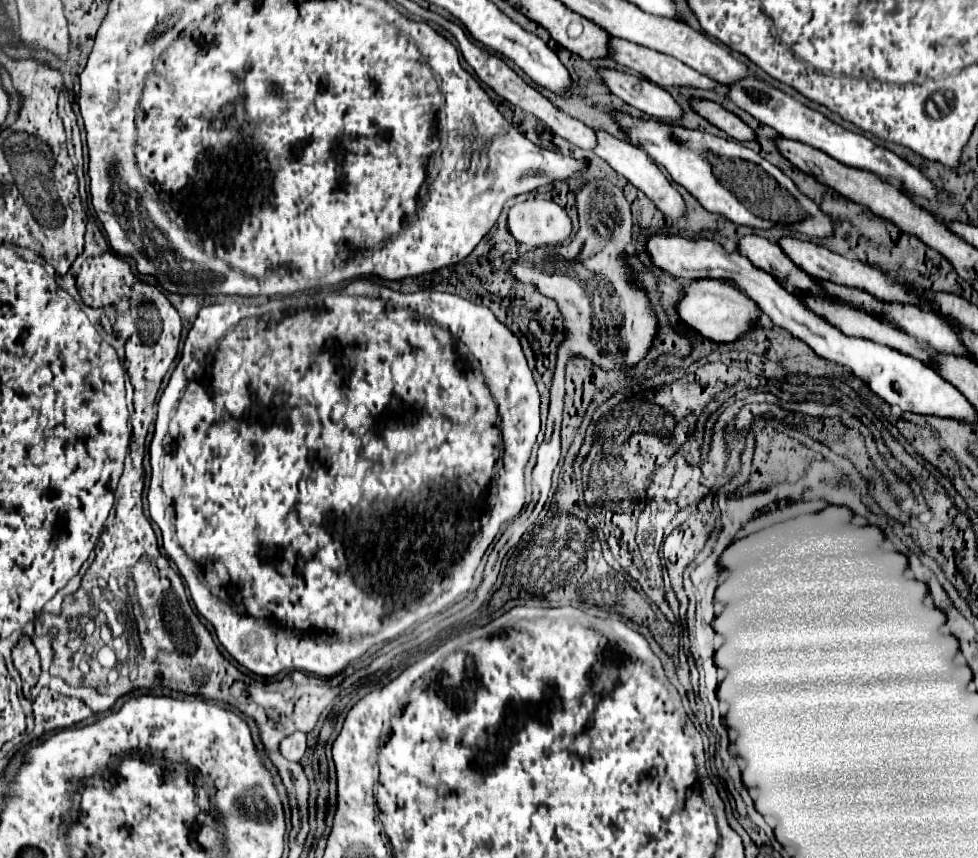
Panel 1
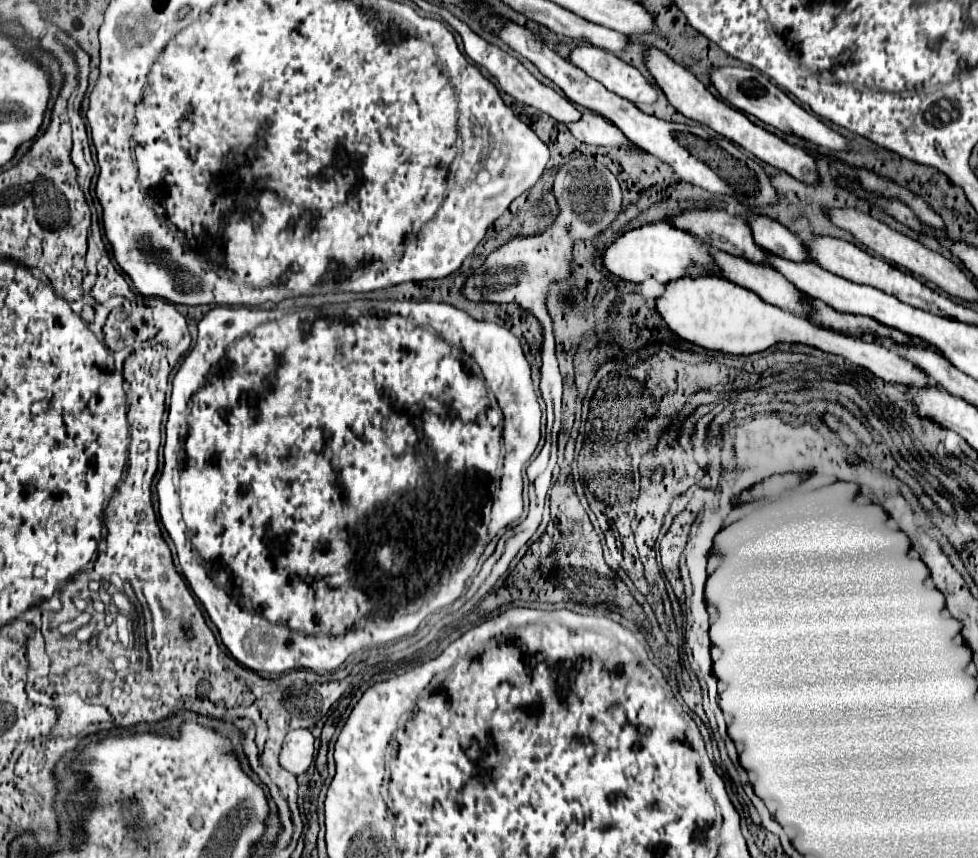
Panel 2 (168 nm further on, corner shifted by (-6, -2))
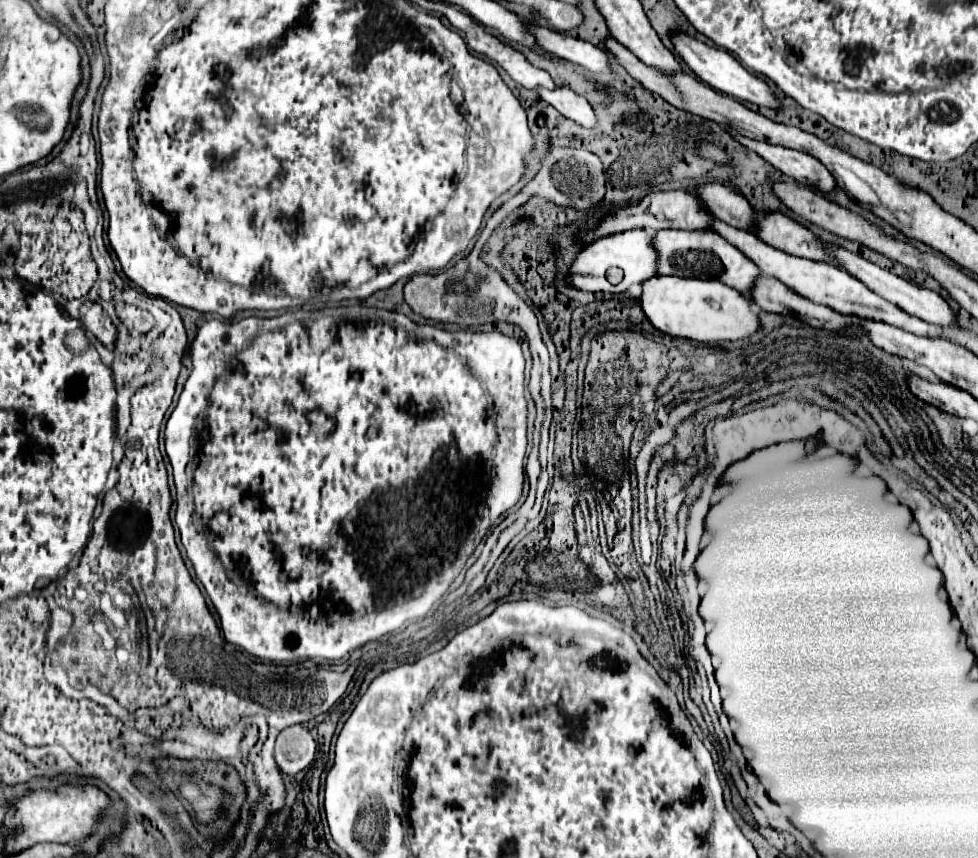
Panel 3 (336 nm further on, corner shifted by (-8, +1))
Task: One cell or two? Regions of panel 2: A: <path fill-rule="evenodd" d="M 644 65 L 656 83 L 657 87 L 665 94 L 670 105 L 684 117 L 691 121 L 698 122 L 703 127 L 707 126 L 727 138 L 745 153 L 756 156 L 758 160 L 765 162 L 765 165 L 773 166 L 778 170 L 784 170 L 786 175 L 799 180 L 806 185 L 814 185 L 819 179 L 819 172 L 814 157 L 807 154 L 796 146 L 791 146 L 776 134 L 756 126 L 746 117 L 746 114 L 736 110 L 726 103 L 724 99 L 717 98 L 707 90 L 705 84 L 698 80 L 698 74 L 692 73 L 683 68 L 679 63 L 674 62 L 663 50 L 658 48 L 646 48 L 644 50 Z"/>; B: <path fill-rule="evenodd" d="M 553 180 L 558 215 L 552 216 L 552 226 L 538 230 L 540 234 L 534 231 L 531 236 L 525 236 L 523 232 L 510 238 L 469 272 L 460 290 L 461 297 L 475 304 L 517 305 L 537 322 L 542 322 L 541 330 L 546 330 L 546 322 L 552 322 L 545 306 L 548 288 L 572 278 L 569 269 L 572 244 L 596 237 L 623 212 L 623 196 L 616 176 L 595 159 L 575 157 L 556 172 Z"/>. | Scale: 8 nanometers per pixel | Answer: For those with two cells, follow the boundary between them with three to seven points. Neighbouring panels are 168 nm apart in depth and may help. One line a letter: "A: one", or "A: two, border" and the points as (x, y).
A: one
B: one

